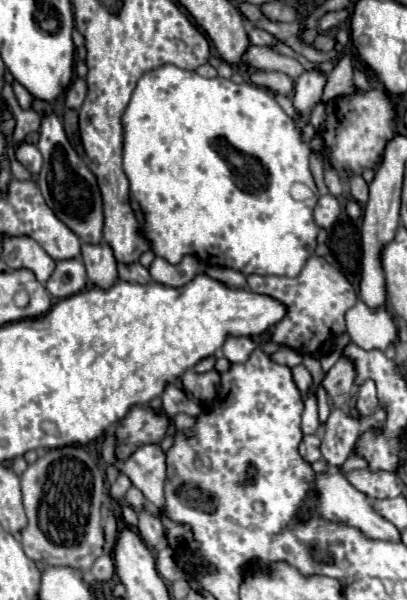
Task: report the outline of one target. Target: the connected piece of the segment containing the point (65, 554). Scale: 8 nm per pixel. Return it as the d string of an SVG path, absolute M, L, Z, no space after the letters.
M66 446L48 450L34 464L26 468L20 476L22 498L28 516L28 526L22 530L22 546L28 558L42 562L44 566L72 566L82 572L92 568L94 560L104 554L104 528L102 528L102 508L106 500L104 476L98 470L94 458L80 446Z

